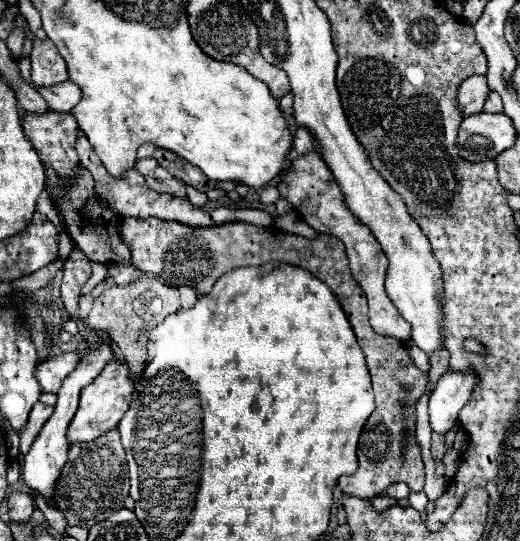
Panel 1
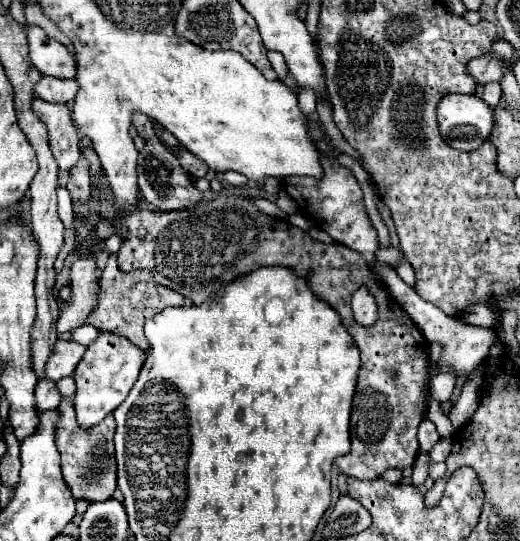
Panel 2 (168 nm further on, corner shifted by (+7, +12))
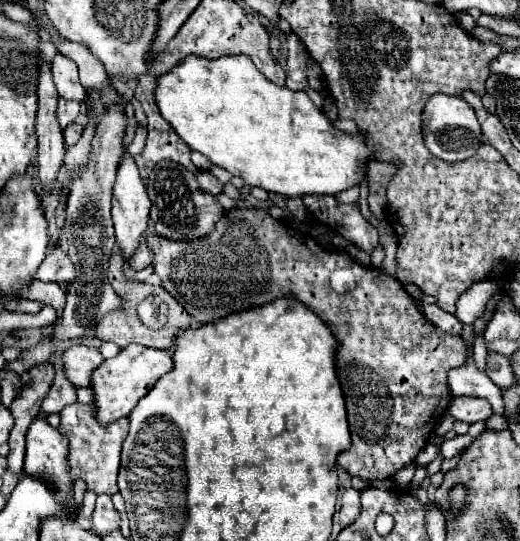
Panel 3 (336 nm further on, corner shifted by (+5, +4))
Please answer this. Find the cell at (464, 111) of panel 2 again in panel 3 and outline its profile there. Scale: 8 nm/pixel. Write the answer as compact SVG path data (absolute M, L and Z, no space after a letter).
M434 94L426 102L426 106L422 110L422 134L424 134L426 148L434 156L438 156L446 162L458 162L458 160L472 158L476 154L476 150L482 146L482 130L480 130L480 124L476 120L476 114L458 96Z

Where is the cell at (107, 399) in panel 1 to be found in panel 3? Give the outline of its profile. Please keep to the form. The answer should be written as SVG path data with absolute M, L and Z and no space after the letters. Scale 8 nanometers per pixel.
M130 344L126 348L122 348L118 352L118 356L106 360L98 370L94 370L92 374L92 388L96 394L96 418L100 424L112 424L118 418L128 416L134 410L134 404L138 404L138 400L142 396L146 396L146 392L150 392L150 388L154 388L154 384L166 374L170 372L170 368L174 368L172 364L172 354L166 350L154 350L154 348L146 348L146 346L138 346L138 344Z

